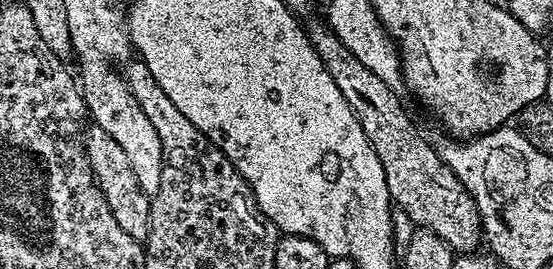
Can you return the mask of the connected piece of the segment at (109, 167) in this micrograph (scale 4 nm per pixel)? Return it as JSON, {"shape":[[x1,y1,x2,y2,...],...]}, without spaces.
{"shape":[[96,124,84,131,83,145,89,167,93,169,95,180,107,200,107,208,111,208,111,216,115,216,115,224,119,224,119,228,123,228,123,232,127,232,131,240,143,244,151,228,151,198,143,192,143,188,139,188,139,180,135,180,135,172,127,161,123,148,119,148,118,142,112,136,107,136,107,132,103,132,103,128]]}

